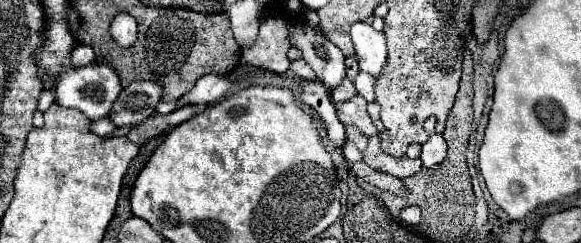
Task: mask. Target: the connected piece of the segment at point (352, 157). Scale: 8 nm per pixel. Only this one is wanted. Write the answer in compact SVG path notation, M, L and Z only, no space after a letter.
M345 142L345 146L343 146L343 156L345 156L345 159L351 164L362 161L363 159L361 150L357 150L357 146L355 146L353 142Z

